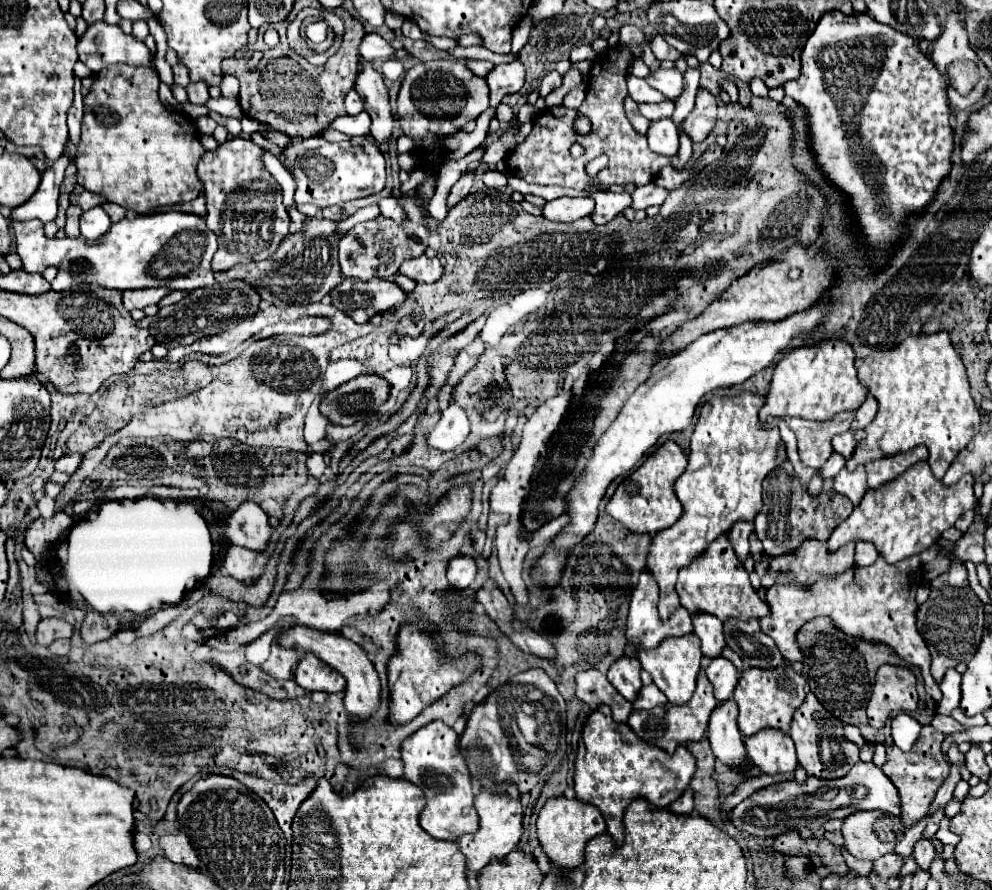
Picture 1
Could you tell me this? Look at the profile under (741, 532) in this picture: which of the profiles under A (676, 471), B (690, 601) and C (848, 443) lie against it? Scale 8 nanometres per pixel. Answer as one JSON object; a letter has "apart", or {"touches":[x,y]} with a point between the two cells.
{"A":"apart","B":{"touches":[734,551]},"C":"apart"}

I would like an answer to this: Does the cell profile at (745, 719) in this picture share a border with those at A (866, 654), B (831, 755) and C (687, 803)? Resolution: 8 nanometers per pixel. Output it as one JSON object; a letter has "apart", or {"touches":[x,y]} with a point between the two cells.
{"A":{"touches":[806,680]},"B":{"touches":[795,711]},"C":"apart"}

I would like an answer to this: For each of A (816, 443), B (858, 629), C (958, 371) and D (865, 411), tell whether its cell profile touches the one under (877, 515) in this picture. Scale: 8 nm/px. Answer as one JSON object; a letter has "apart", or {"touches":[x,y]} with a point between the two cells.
{"A":"apart","B":{"touches":[896,561]},"C":{"touches":[932,473]},"D":"apart"}

